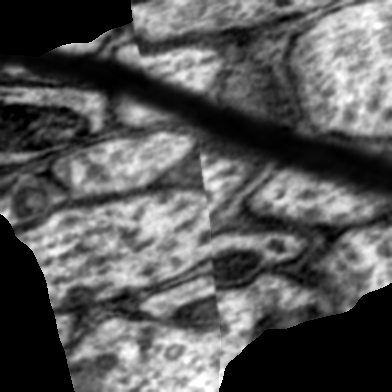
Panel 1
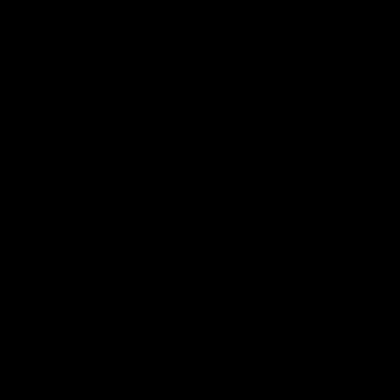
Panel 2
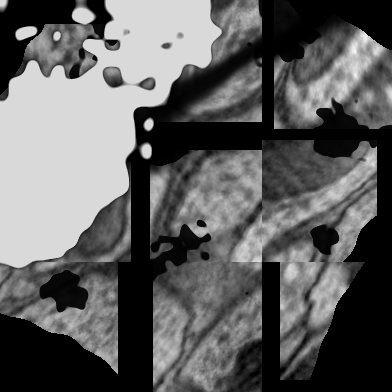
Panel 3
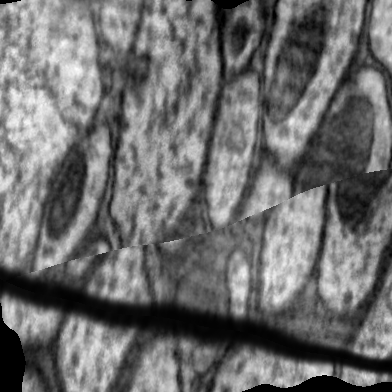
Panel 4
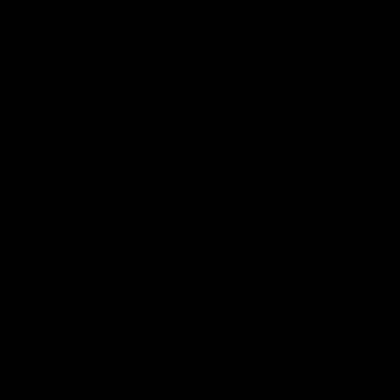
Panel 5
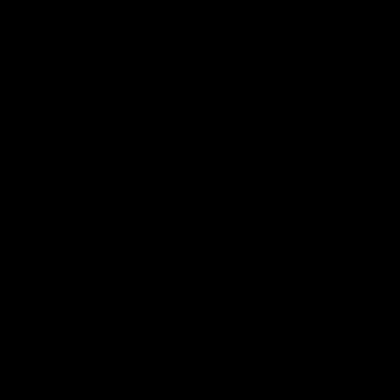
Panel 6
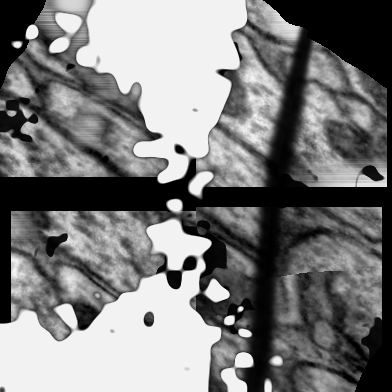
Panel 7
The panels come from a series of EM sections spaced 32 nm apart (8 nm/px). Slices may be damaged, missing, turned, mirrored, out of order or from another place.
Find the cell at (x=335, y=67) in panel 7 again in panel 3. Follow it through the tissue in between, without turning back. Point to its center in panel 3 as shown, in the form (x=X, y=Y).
(x=333, y=292)

